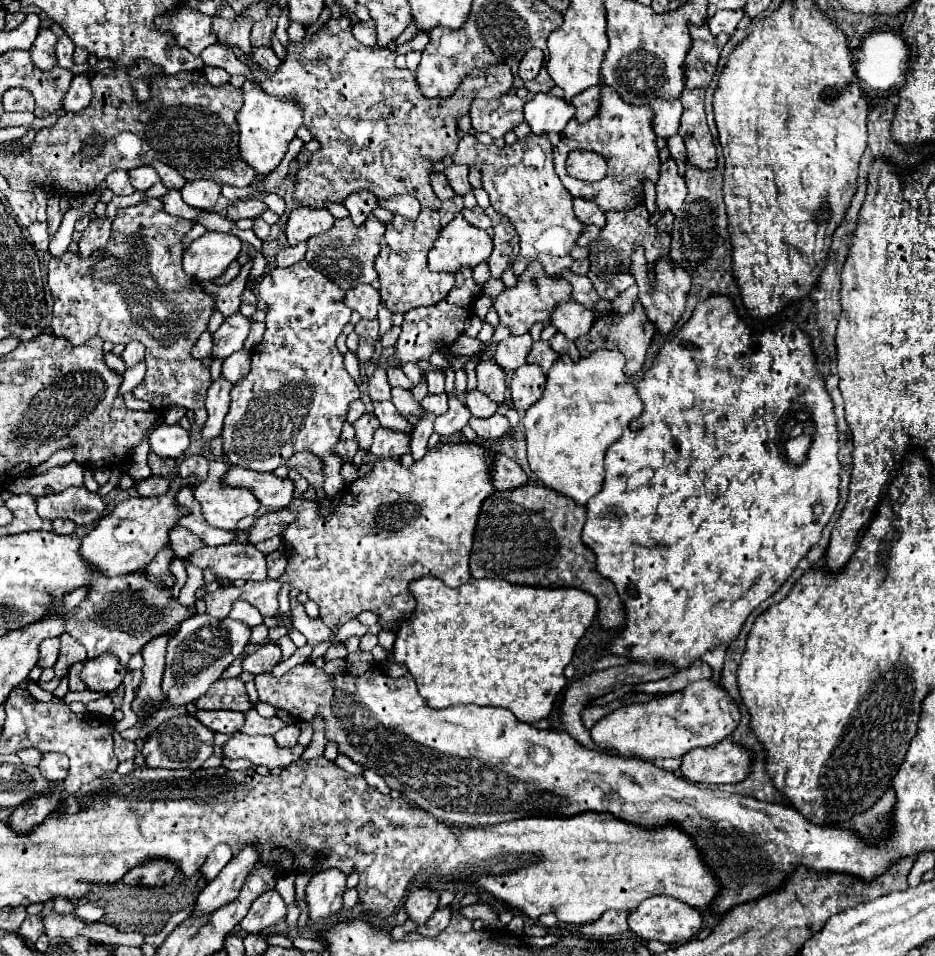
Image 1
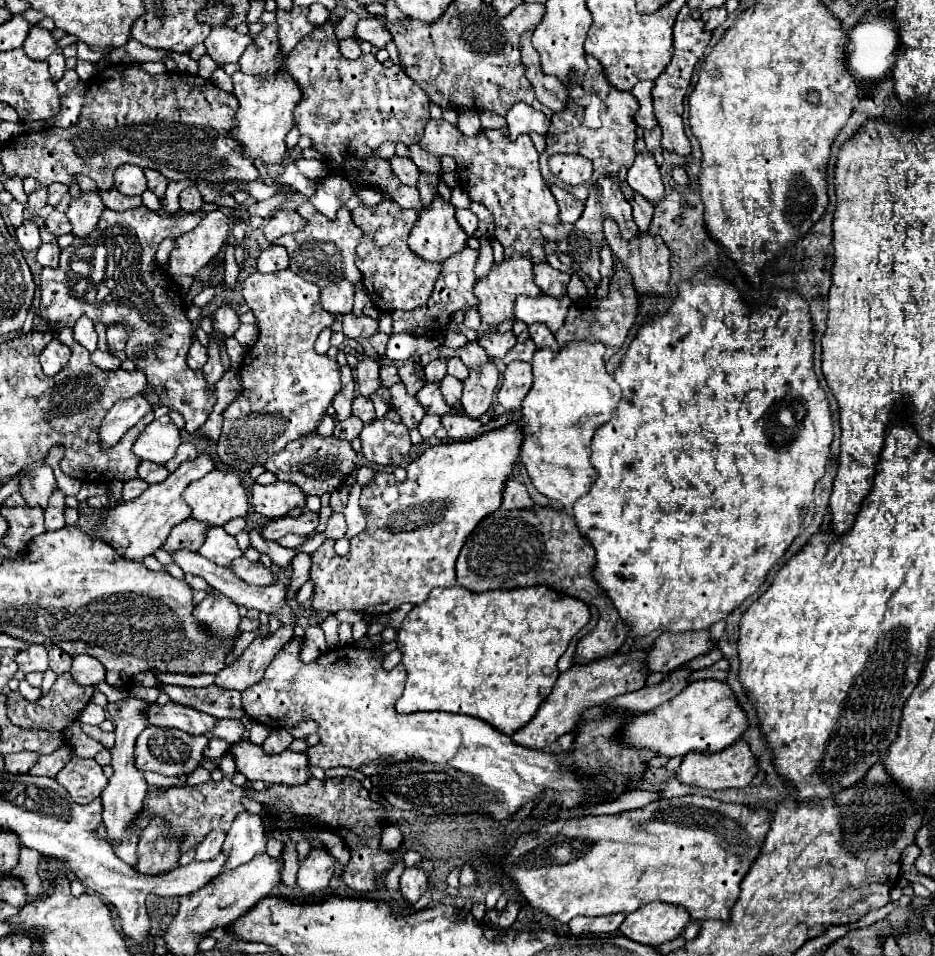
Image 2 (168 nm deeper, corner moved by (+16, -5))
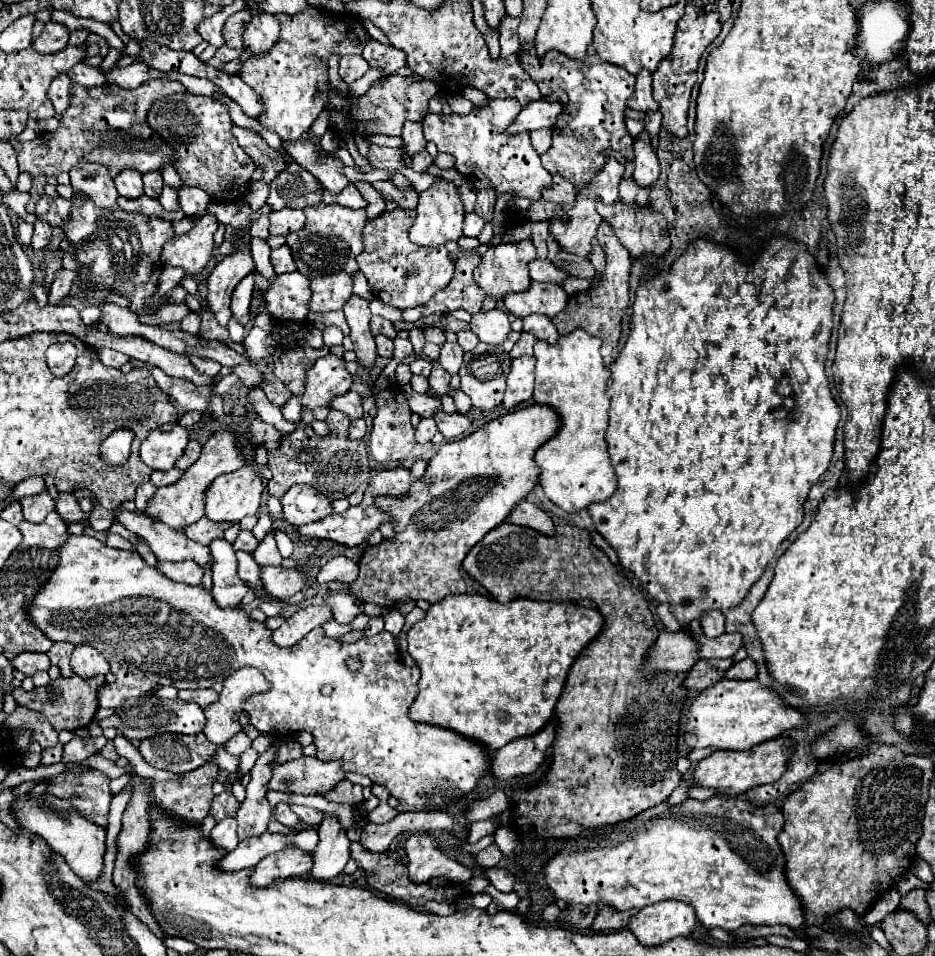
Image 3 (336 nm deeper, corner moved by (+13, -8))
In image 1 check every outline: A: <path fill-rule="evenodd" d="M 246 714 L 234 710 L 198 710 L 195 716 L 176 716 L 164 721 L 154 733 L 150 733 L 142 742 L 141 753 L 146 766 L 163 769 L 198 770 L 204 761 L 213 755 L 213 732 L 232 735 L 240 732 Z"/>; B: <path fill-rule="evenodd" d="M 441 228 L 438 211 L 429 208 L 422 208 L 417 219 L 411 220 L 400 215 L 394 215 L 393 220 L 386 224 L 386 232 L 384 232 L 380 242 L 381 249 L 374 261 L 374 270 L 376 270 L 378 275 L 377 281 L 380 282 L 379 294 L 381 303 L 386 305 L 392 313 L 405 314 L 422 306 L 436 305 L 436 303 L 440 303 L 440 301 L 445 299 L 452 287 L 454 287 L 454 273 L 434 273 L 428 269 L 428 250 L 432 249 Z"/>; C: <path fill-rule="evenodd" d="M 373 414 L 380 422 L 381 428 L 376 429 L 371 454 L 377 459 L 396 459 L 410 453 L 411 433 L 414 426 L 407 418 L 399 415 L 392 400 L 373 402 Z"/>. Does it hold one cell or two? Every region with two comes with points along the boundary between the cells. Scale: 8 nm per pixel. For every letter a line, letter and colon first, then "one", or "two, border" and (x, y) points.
A: two, border (194, 717), (197, 717), (213, 731)
B: one
C: two, border (381, 428), (395, 429), (409, 434)

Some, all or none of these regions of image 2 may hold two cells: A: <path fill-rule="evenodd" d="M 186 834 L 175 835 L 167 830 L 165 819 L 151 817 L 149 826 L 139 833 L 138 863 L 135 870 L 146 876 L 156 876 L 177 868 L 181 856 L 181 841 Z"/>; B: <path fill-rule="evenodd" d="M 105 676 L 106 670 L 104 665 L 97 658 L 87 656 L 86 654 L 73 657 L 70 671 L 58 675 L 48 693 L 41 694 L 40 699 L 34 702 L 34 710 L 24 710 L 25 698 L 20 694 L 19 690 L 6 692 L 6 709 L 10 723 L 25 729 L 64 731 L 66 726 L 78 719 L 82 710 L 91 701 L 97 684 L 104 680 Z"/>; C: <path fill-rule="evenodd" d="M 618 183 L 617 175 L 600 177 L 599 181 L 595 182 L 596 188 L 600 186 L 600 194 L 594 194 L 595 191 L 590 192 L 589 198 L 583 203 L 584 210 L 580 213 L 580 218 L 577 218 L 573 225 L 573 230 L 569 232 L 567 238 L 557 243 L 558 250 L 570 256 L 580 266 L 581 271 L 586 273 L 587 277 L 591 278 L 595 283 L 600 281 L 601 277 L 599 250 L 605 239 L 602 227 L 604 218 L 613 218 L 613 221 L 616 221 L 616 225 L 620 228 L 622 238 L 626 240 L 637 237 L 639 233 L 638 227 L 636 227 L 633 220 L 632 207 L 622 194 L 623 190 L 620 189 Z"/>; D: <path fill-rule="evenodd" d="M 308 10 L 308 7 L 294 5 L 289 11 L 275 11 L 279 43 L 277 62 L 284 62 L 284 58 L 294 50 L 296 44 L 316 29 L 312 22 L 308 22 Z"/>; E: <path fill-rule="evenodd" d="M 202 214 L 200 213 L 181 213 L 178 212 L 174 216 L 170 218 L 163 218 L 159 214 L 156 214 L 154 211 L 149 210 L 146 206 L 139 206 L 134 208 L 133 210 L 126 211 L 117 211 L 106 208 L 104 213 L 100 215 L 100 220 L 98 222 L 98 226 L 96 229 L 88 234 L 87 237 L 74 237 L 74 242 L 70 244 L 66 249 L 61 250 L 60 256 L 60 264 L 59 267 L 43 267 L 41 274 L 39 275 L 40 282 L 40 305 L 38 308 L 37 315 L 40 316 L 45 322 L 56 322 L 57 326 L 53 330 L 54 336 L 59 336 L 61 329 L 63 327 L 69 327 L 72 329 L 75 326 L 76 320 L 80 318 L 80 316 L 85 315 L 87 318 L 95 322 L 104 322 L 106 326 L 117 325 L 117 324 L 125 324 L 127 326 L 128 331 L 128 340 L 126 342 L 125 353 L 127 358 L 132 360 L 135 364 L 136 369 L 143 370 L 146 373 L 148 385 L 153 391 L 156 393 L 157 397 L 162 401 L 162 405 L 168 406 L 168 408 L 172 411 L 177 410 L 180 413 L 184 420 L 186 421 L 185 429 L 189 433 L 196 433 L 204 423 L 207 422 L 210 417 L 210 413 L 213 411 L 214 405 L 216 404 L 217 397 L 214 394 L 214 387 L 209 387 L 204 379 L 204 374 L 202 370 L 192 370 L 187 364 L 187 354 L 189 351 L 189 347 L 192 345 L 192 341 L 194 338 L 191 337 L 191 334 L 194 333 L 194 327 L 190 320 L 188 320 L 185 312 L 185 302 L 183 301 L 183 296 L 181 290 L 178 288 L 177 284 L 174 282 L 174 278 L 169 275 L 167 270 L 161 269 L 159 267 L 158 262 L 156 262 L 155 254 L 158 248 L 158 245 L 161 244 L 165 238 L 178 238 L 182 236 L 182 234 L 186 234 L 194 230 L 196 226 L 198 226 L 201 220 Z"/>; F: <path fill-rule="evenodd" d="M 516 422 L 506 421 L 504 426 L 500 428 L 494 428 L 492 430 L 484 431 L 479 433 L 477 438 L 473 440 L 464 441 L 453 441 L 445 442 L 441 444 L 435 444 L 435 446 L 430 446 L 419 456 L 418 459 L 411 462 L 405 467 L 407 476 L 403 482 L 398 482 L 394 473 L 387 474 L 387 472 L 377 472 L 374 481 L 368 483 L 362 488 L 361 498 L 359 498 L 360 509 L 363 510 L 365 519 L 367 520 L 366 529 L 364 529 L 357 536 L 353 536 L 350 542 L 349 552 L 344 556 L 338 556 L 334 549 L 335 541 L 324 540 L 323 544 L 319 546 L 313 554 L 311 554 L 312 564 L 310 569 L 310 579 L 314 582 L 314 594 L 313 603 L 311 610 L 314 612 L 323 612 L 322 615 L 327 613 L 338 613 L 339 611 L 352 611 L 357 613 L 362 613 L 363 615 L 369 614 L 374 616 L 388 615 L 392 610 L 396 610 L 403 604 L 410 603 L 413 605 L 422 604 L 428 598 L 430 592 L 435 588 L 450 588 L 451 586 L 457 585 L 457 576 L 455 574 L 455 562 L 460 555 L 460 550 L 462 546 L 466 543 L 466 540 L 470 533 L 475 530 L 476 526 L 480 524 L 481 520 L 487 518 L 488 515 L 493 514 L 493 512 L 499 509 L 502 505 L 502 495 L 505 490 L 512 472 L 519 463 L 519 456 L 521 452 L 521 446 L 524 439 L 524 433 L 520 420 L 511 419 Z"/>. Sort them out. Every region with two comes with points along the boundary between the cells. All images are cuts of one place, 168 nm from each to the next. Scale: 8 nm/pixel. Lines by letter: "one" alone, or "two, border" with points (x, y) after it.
A: one
B: two, border (69, 672), (79, 683), (84, 685), (92, 684), (95, 687)
C: one
D: one
E: one
F: one

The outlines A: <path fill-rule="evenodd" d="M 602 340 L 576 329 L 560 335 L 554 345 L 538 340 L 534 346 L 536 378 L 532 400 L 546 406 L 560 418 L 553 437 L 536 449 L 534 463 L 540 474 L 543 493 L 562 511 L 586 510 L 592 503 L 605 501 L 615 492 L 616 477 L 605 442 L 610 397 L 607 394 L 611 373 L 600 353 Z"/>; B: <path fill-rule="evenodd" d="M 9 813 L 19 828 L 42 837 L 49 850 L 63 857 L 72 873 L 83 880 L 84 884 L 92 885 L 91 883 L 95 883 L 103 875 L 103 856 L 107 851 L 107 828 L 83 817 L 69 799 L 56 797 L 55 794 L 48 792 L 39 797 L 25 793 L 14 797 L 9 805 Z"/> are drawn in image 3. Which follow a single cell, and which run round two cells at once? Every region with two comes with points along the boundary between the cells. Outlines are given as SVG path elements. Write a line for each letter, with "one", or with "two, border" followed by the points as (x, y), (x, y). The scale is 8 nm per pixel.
A: one
B: one

